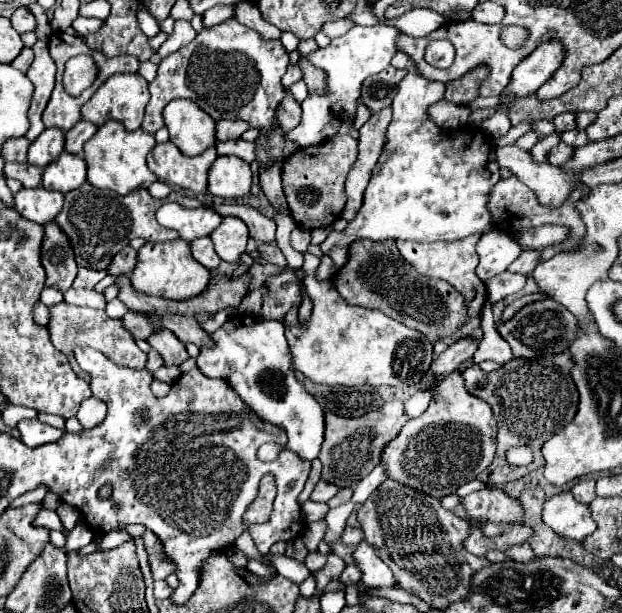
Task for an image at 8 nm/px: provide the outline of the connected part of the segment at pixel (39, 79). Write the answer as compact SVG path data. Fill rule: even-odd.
M37 41L33 45L33 53L35 53L35 59L33 59L33 63L27 71L27 77L35 85L33 101L31 101L31 107L29 107L31 127L25 135L29 141L35 141L35 137L39 137L39 133L45 129L43 121L41 121L41 113L43 113L43 109L49 101L49 95L53 91L53 85L55 85L55 63L51 61L51 57L47 53L47 43Z

